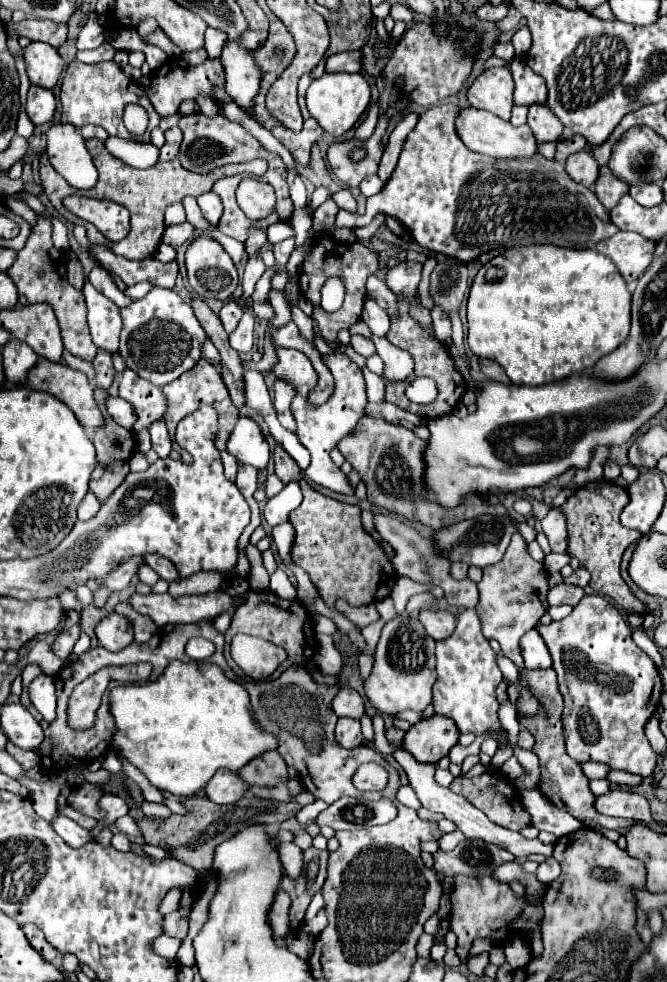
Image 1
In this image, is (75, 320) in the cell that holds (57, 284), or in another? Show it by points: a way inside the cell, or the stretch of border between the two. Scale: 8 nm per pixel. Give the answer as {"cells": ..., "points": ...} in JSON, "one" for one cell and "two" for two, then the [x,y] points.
{"cells":"one","points":[[67,295]]}

